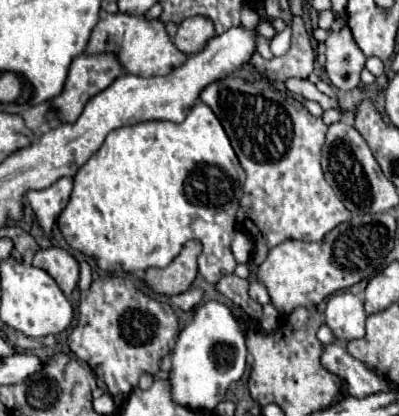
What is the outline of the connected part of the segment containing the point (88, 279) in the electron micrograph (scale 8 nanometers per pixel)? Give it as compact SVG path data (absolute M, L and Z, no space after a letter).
M80 261L80 269L82 269L82 273L80 273L80 283L78 283L78 287L84 291L84 289L88 289L90 283L92 283L92 267L90 267L86 261Z

